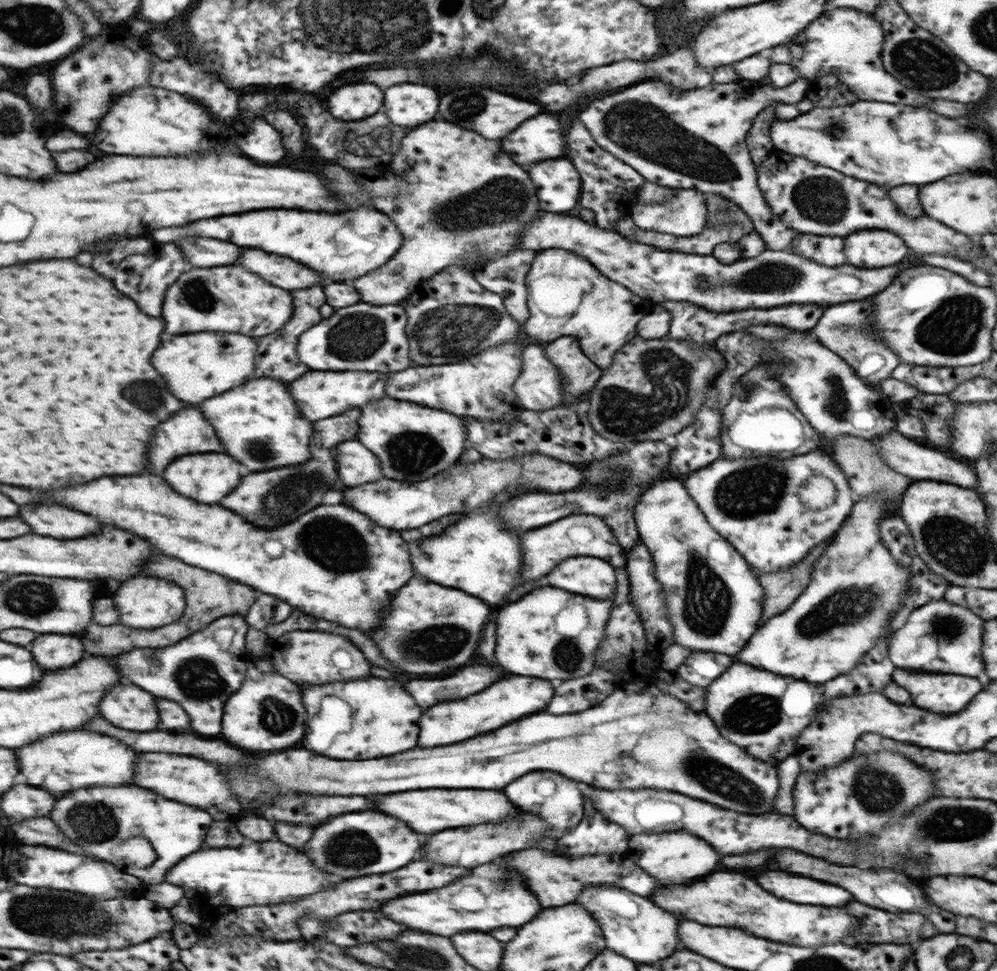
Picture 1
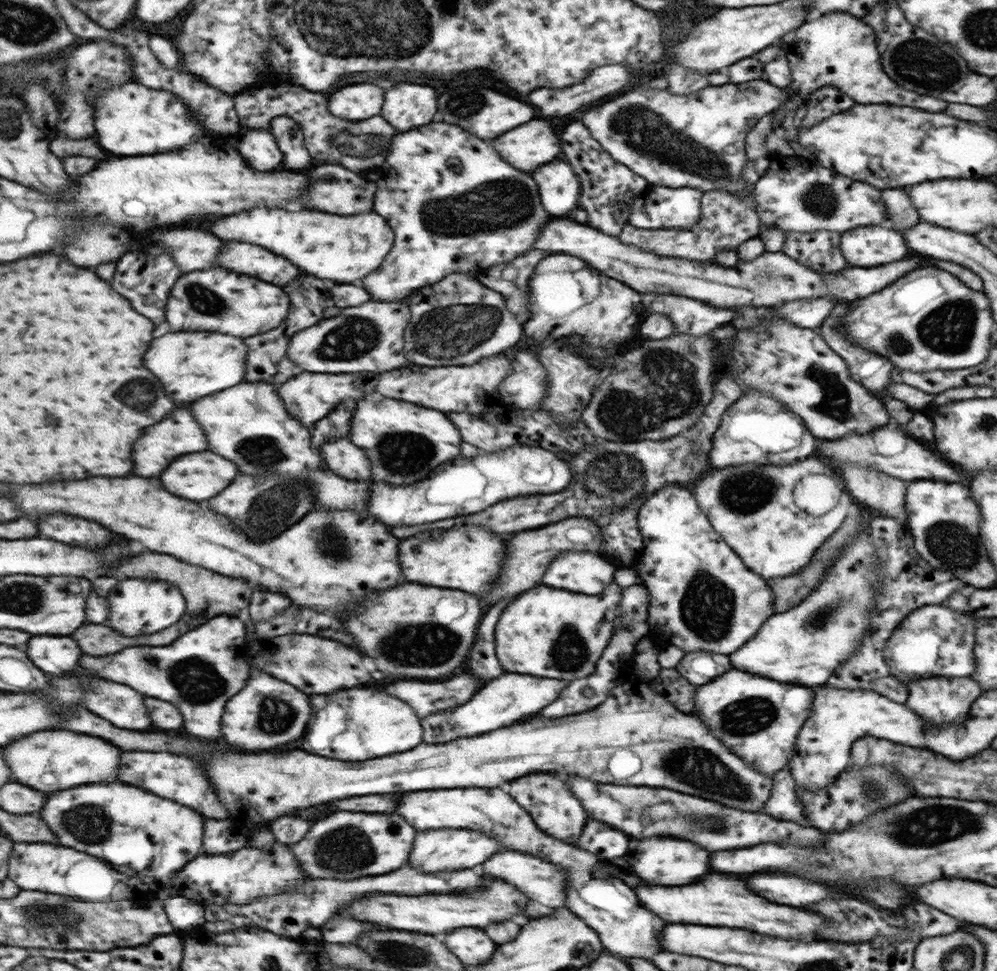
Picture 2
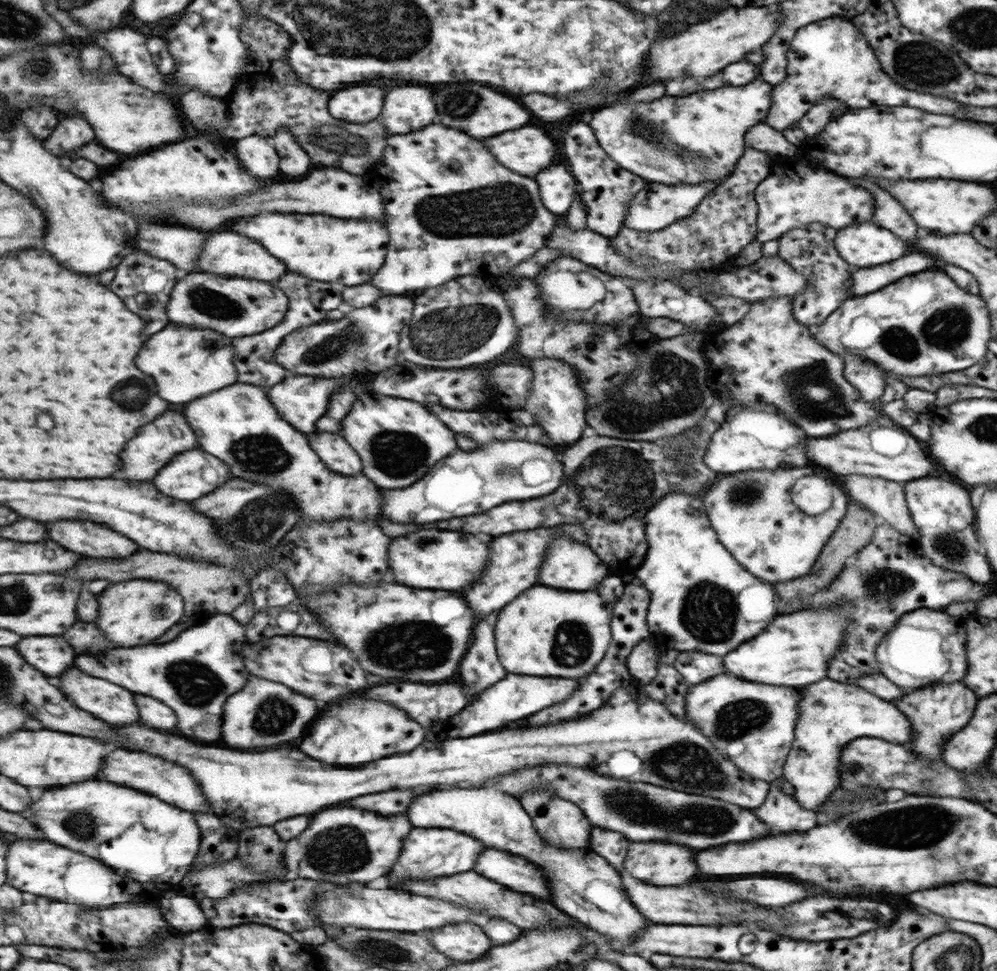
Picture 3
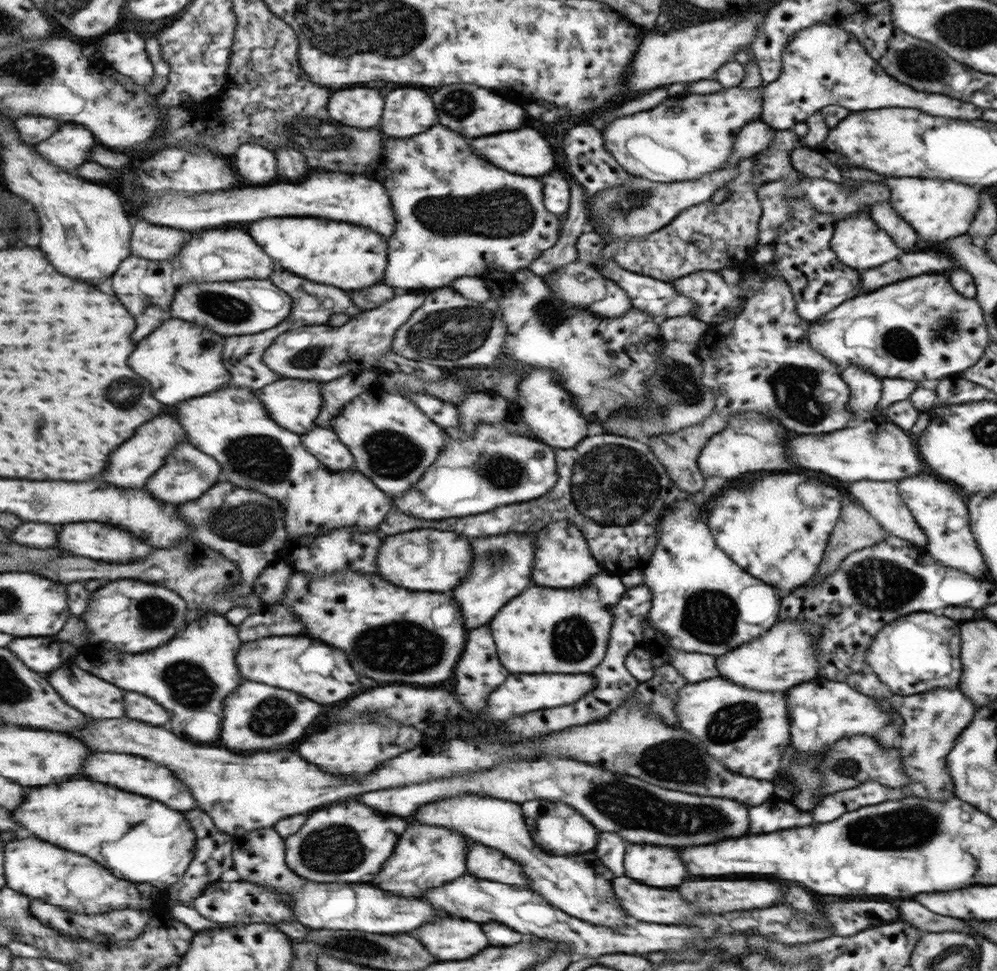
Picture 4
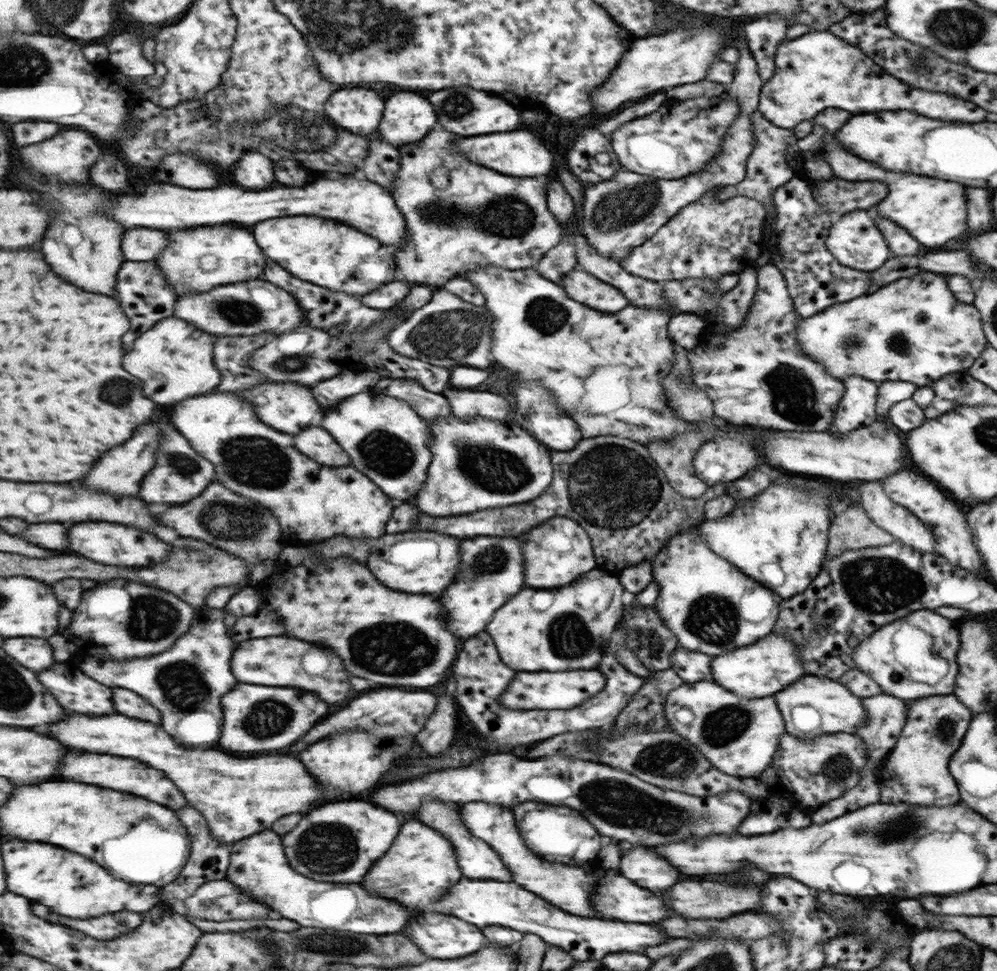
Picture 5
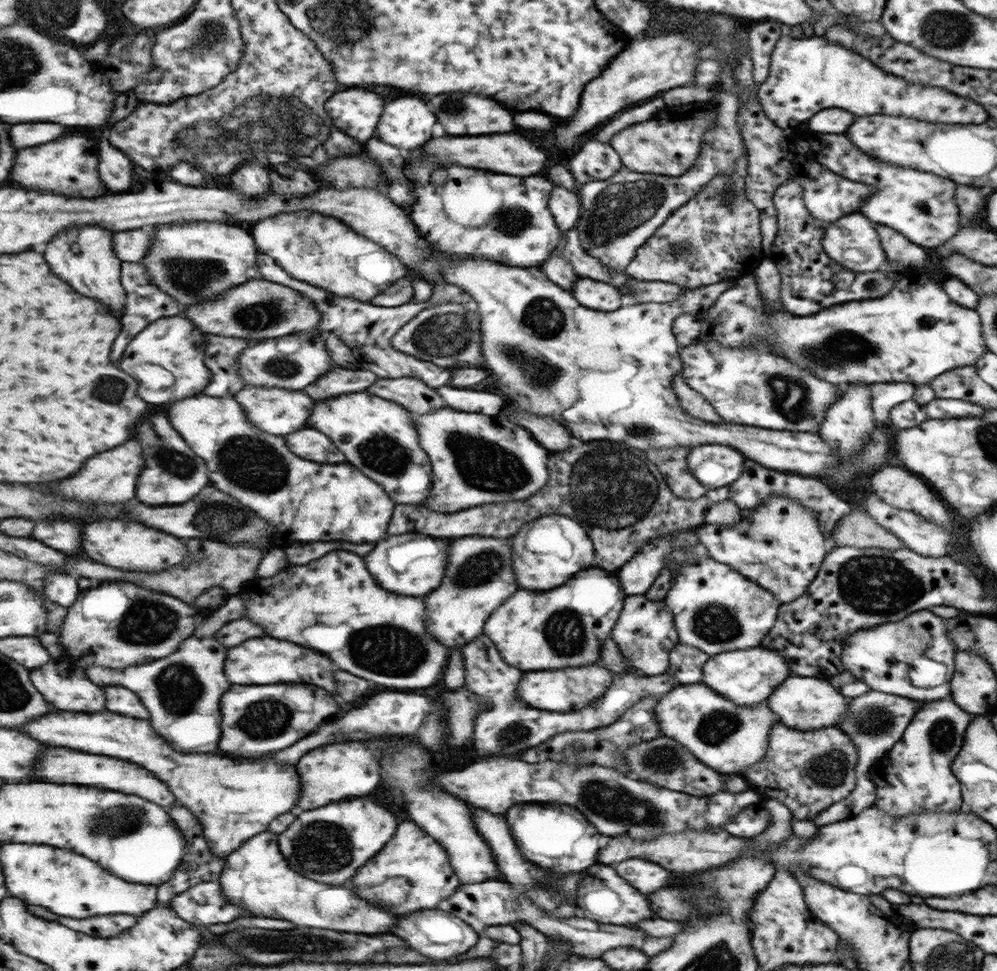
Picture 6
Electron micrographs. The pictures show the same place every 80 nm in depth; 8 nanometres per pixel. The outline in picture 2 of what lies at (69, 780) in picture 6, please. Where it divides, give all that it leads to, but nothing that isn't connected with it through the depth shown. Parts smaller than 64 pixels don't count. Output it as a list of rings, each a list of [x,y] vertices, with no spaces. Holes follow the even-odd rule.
[[[125,752],[123,760],[121,760],[119,776],[123,782],[127,782],[131,786],[145,788],[157,796],[163,796],[163,798],[175,800],[183,806],[195,808],[197,812],[203,812],[205,816],[229,818],[225,806],[219,802],[215,790],[211,788],[205,772],[199,768],[199,764],[195,764],[193,760],[189,760],[185,756],[175,756],[169,752]]]

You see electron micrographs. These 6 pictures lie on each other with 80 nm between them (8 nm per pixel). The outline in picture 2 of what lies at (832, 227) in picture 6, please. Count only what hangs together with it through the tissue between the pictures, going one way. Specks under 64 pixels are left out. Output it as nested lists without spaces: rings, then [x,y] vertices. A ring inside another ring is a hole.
[[[865,226],[842,232],[839,250],[850,266],[871,268],[887,262],[901,260],[907,254],[907,246],[895,230],[881,226]]]

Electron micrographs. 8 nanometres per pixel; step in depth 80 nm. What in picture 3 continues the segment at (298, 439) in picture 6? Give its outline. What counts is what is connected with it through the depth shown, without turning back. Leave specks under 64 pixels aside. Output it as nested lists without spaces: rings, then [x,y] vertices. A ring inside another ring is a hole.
[[[323,432],[315,434],[311,444],[315,444],[315,452],[333,472],[349,476],[363,474],[362,457],[351,448],[350,441],[345,436]]]

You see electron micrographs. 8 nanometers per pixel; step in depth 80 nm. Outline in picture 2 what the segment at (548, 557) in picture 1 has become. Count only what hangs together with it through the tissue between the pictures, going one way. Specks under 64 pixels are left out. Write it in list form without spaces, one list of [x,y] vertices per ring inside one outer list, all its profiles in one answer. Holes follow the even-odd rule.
[[[569,517],[537,528],[537,530],[525,530],[521,534],[515,534],[511,540],[507,540],[507,556],[505,556],[505,566],[503,572],[499,576],[499,582],[495,584],[495,588],[489,592],[489,596],[481,596],[485,606],[493,606],[509,596],[515,596],[523,590],[529,590],[533,586],[539,584],[539,578],[543,574],[543,570],[547,568],[547,564],[555,558],[555,554],[563,552],[563,550],[585,550],[585,552],[597,552],[596,555],[603,556],[603,537],[601,531],[596,524],[591,522],[590,518]]]

